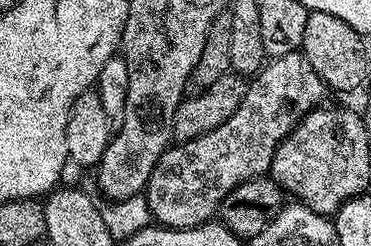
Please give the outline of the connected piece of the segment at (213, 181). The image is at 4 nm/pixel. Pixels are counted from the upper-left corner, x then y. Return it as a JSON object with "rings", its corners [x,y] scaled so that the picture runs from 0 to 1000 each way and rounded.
{"rings":[[[819,220],[752,224],[717,252],[679,309],[644,443],[633,443],[633,459],[623,459],[623,476],[612,476],[612,492],[601,492],[590,524],[569,524],[569,541],[547,557],[469,577],[429,638],[385,780],[385,805],[402,829],[404,878],[431,919],[469,931],[534,923],[542,907],[566,902],[588,870],[596,821],[615,797],[617,776],[658,740],[706,724],[722,699],[741,606],[801,520],[801,504],[827,455],[879,415],[876,386],[881,390],[881,358],[873,329],[860,313],[860,297],[849,297],[849,280],[838,280]]]}

